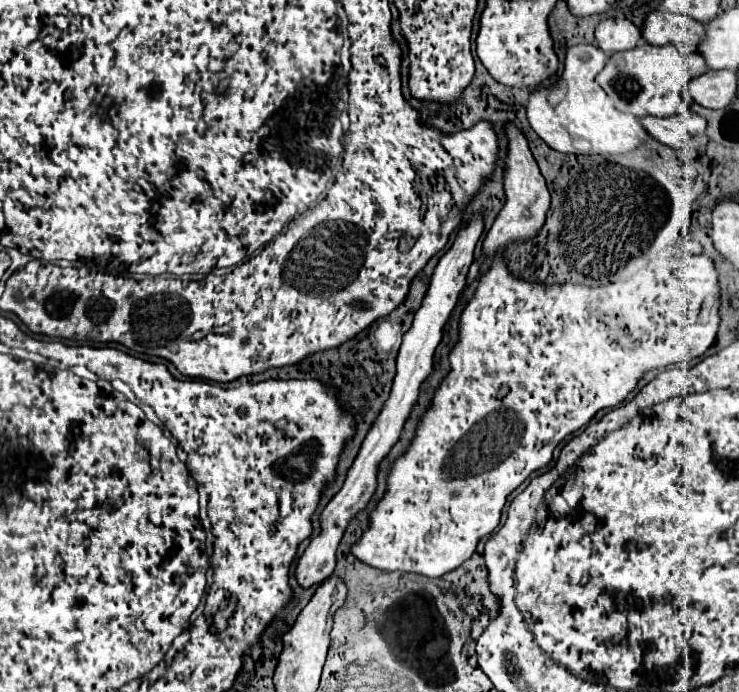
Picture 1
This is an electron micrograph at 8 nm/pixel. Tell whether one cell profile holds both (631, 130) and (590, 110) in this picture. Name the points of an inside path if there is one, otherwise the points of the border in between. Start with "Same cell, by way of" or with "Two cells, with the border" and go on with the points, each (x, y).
Same cell, by way of (609, 123)

